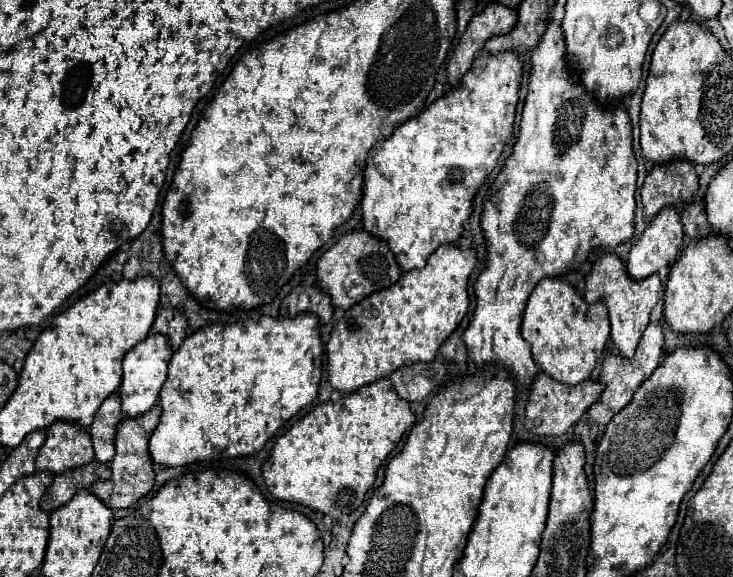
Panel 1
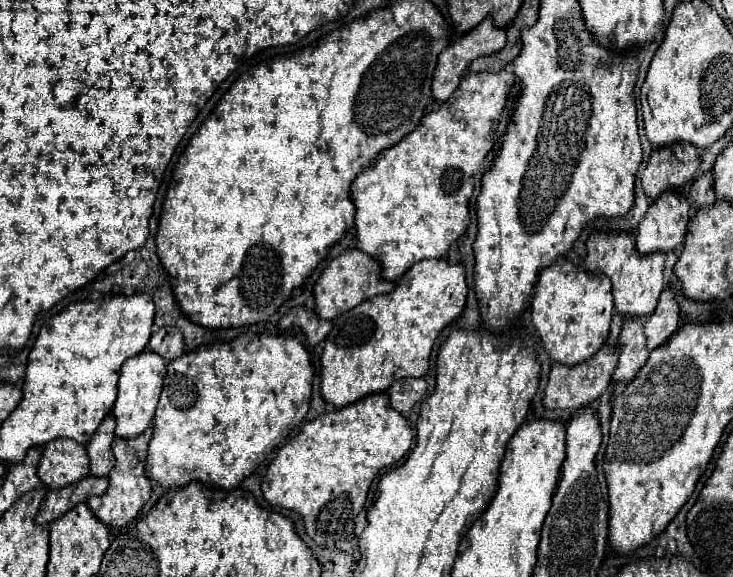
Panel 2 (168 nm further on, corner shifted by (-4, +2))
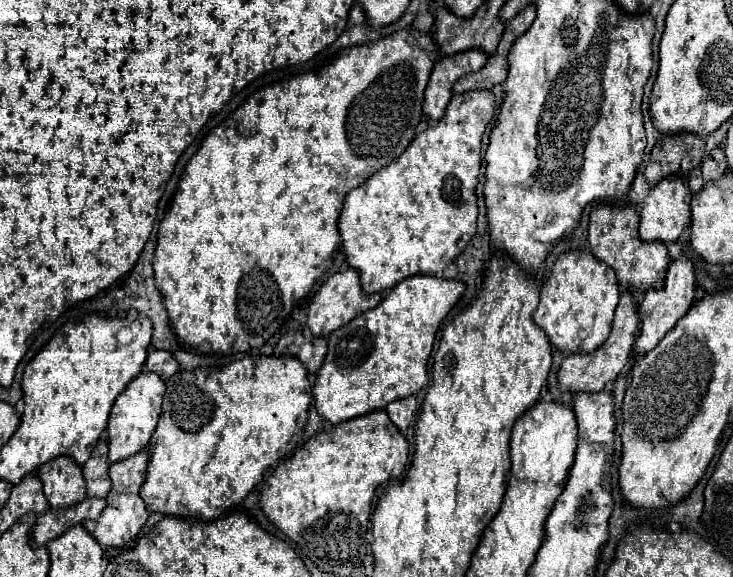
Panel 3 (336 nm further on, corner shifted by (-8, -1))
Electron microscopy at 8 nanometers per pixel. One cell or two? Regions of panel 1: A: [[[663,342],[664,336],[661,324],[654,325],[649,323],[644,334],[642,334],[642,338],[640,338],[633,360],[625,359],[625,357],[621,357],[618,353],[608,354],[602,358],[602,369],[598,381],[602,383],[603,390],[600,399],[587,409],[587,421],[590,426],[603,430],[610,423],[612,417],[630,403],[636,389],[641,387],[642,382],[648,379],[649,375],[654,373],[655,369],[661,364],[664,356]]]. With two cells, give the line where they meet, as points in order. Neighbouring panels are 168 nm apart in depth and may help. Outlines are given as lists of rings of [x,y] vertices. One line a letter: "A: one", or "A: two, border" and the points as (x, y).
A: one

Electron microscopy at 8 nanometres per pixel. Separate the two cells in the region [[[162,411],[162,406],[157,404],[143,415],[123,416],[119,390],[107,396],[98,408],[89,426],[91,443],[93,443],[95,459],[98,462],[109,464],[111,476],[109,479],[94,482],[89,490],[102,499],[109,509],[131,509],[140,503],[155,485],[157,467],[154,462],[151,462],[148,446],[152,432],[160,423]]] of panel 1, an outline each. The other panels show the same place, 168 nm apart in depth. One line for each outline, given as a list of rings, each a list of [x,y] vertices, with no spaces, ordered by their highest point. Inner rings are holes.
[[[119,390],[107,396],[98,408],[96,416],[89,426],[91,443],[93,443],[95,459],[98,462],[109,464],[115,455],[114,438],[122,422],[123,411]]]
[[[157,404],[143,415],[123,416],[122,422],[119,423],[114,438],[115,455],[111,459],[111,462],[109,462],[111,476],[109,479],[94,482],[89,488],[92,494],[102,499],[103,503],[106,503],[109,509],[131,509],[131,507],[140,503],[141,499],[155,485],[154,481],[157,475],[157,467],[154,462],[151,462],[148,446],[152,432],[154,432],[154,429],[160,423],[162,411],[162,406]]]

